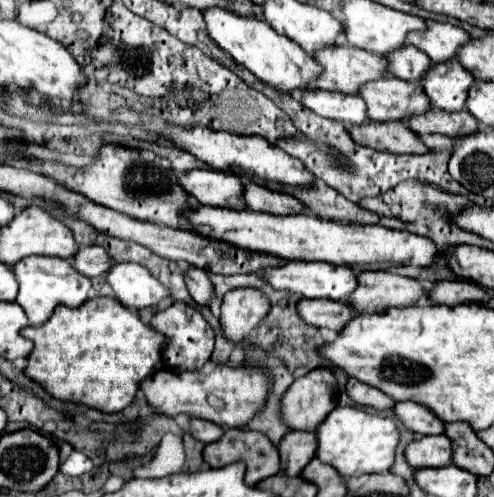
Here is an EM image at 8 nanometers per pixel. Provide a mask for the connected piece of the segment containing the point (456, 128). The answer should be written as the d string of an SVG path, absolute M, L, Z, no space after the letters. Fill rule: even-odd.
M430 109L422 115L412 117L410 129L416 131L418 135L440 133L440 135L448 135L448 137L460 137L460 135L468 135L472 131L478 131L478 121L468 111L446 113L446 111Z

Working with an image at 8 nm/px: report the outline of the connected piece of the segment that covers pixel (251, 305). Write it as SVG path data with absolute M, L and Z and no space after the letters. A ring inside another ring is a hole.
M256 289L228 291L222 299L220 313L224 337L234 345L242 343L250 335L250 331L264 319L268 309L268 297L264 297Z

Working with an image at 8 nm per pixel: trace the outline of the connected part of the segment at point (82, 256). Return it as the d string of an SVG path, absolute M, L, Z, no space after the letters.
M86 245L86 247L78 247L78 253L70 259L70 263L84 277L98 277L110 269L112 259L108 257L108 253L102 247Z

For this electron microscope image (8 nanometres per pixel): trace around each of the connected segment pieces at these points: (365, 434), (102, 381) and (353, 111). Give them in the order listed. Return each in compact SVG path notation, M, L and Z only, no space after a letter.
M336 407L316 429L316 443L316 457L332 465L344 479L364 473L384 473L394 463L398 429L392 419L384 419L360 407Z
M94 297L74 309L60 305L44 325L24 327L20 335L34 343L24 369L26 377L42 385L54 399L84 403L102 413L122 411L134 401L140 381L160 361L166 341L114 297Z
M306 89L302 93L304 107L310 107L322 117L340 121L344 125L358 125L368 123L368 109L360 97L350 97L344 93L320 91L320 89Z

